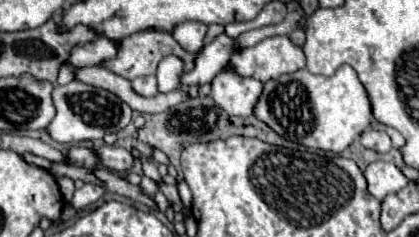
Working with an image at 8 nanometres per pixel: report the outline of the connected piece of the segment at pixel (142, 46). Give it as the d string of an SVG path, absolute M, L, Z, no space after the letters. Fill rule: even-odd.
M144 30L142 34L132 34L130 38L124 38L118 44L118 54L112 60L100 62L100 66L108 68L110 72L134 80L138 76L148 76L156 72L158 62L164 56L178 56L186 62L186 68L190 70L194 64L196 54L188 54L172 34L156 32L156 30Z

